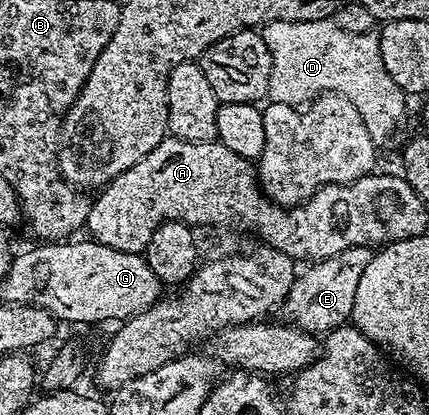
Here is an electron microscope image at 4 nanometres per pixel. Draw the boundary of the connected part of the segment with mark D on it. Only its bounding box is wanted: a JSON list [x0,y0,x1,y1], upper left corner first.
[261,18,409,146]

